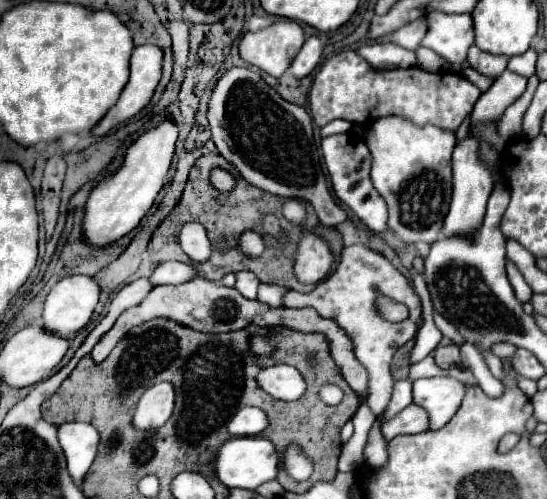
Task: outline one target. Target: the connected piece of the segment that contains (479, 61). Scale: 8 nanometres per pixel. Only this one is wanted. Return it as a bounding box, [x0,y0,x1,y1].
[468,46,508,78]

